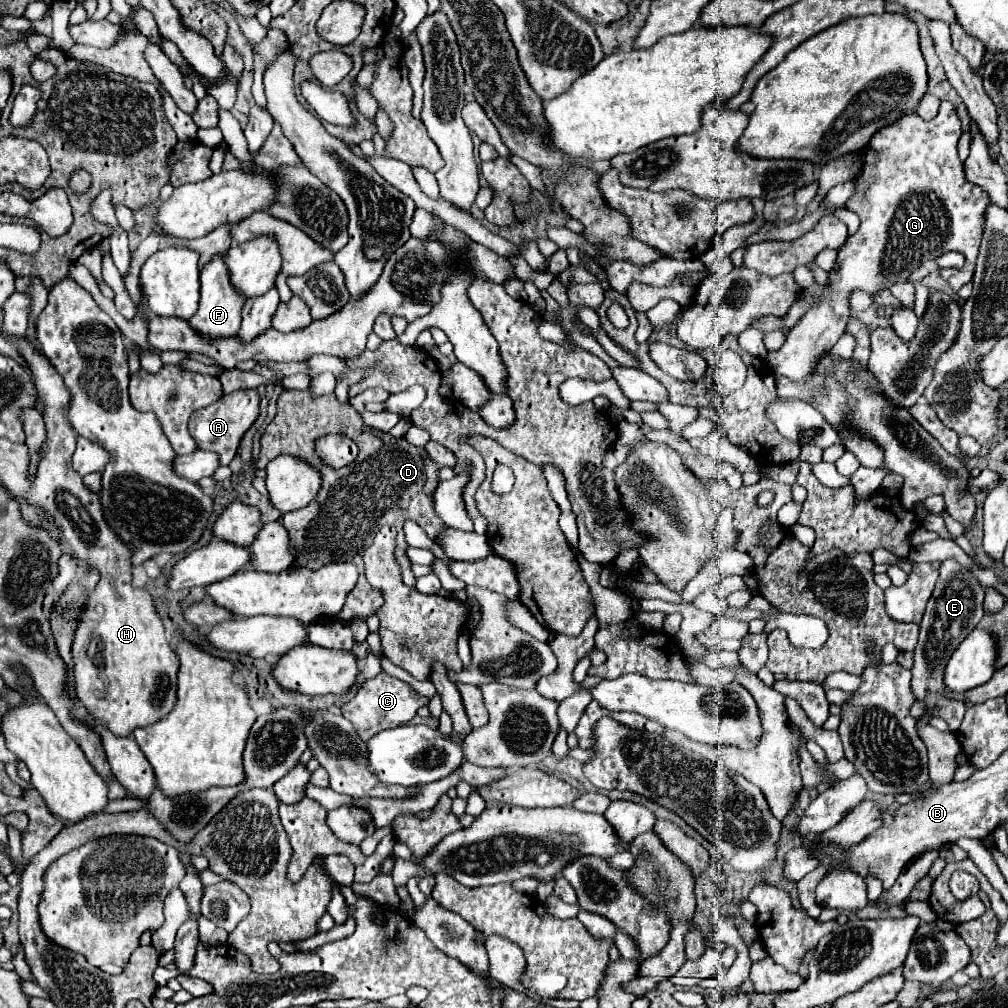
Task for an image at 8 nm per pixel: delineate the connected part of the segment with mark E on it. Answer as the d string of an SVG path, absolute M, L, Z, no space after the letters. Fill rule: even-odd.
M944 560L940 564L940 576L936 582L936 588L932 592L932 598L928 600L922 624L920 624L920 638L914 652L914 668L912 668L912 690L920 702L926 702L934 706L936 710L928 712L930 716L944 718L950 726L960 724L960 714L964 714L964 704L954 702L950 698L944 698L944 666L948 664L952 652L956 646L978 626L980 618L984 616L982 604L984 604L984 586L974 578L974 574L958 564L956 560Z

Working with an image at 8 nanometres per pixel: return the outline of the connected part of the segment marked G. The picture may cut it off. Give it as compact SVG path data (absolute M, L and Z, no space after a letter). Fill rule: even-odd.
M948 100L940 104L940 112L934 120L924 122L920 116L910 114L900 122L882 128L864 148L866 162L862 164L860 176L856 180L856 194L848 200L848 208L854 210L860 218L860 228L854 236L846 240L846 244L838 250L836 268L830 272L830 288L818 300L818 306L808 310L802 320L790 330L784 346L778 352L768 352L766 362L774 370L774 374L782 374L794 382L810 380L820 358L838 342L844 334L848 322L848 300L854 288L866 290L868 294L878 294L882 288L892 286L894 282L908 278L916 268L916 250L918 250L918 266L924 260L934 260L944 252L956 250L966 256L968 268L976 266L980 236L984 232L984 212L988 210L988 194L976 186L966 182L962 160L958 158L958 140L962 136L960 118L956 106Z

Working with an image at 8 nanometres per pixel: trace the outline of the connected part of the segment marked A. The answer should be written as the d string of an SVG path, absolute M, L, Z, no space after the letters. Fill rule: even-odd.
M238 390L238 392L226 394L222 400L214 402L202 410L196 410L190 416L188 430L200 450L216 452L220 458L220 466L226 466L234 458L244 432L254 424L256 416L258 416L258 406L260 406L260 398L254 390Z

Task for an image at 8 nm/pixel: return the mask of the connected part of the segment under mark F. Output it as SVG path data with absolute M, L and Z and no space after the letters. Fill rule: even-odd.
M216 256L210 264L204 266L200 274L200 304L196 316L188 320L190 328L208 340L236 336L240 330L240 310L244 306L244 298L234 290L228 278L228 268L224 264L224 256Z

